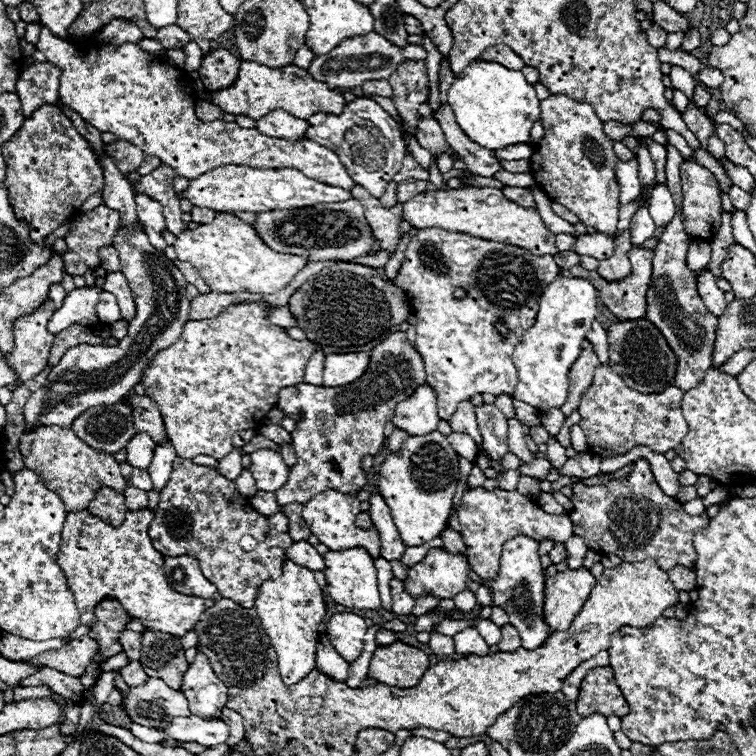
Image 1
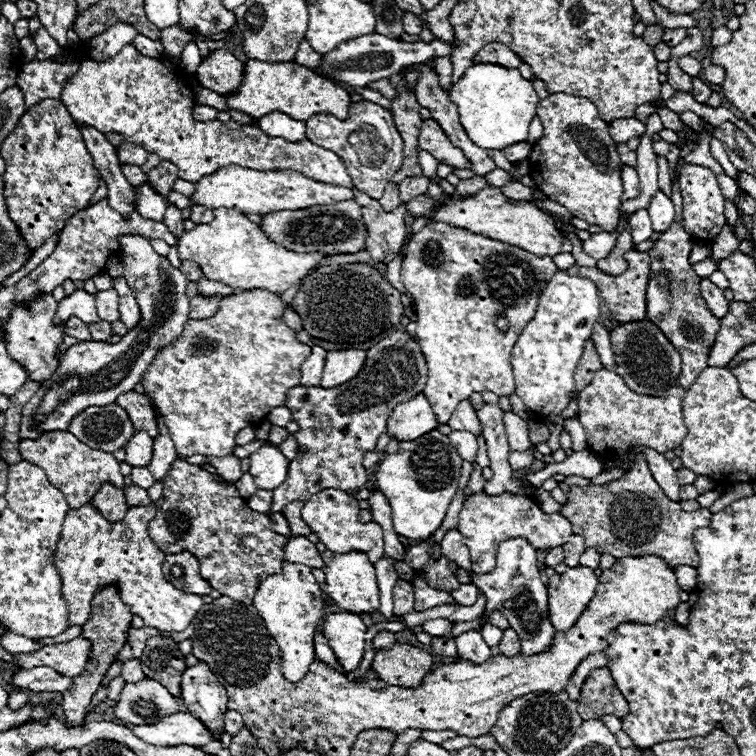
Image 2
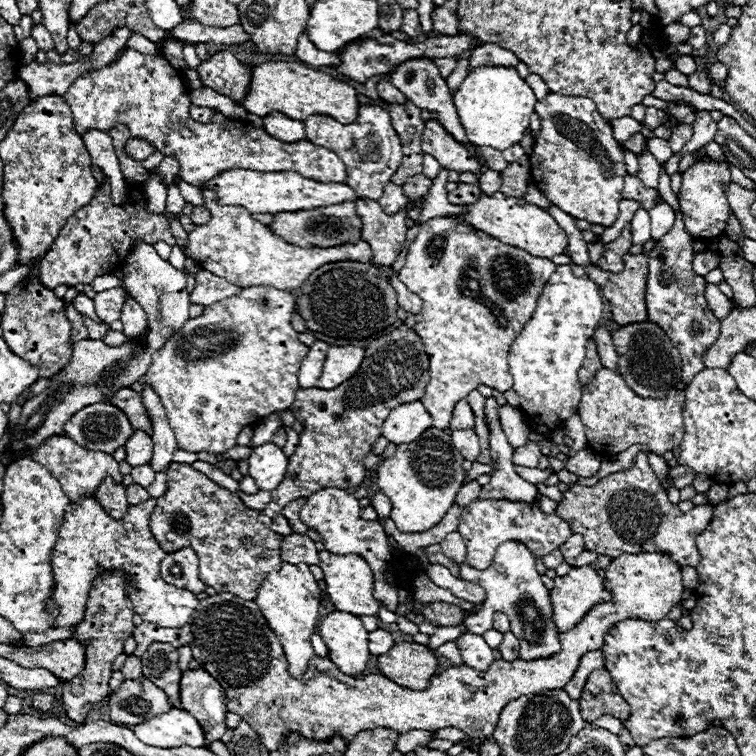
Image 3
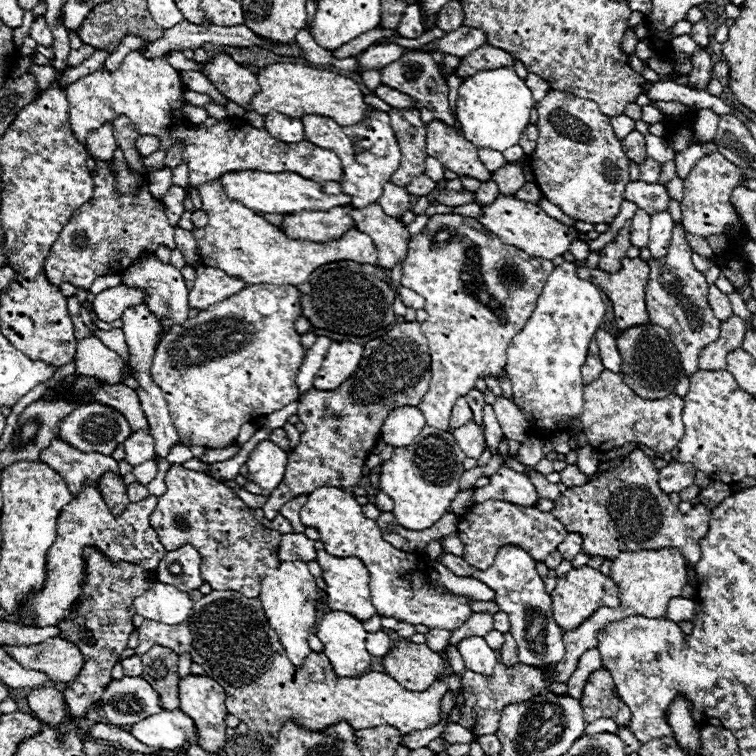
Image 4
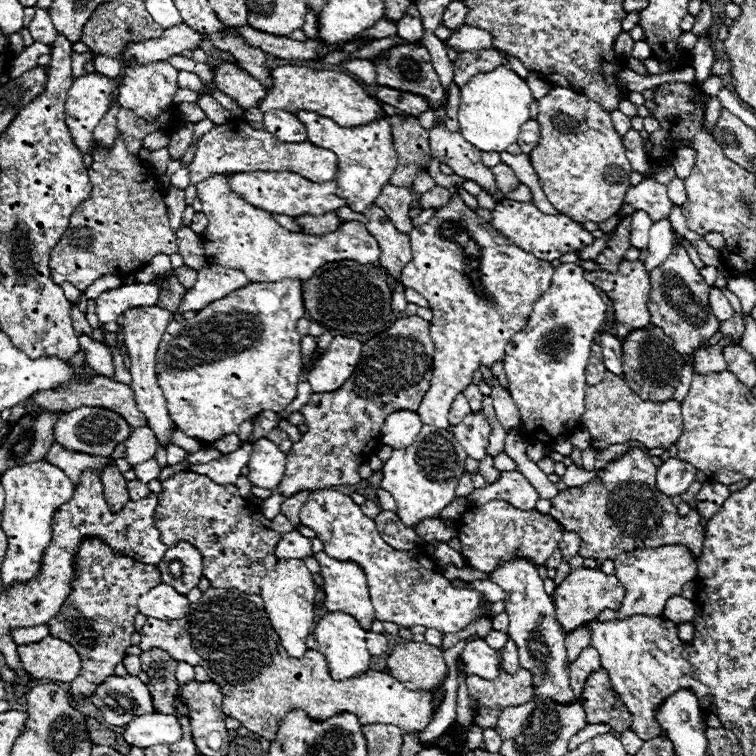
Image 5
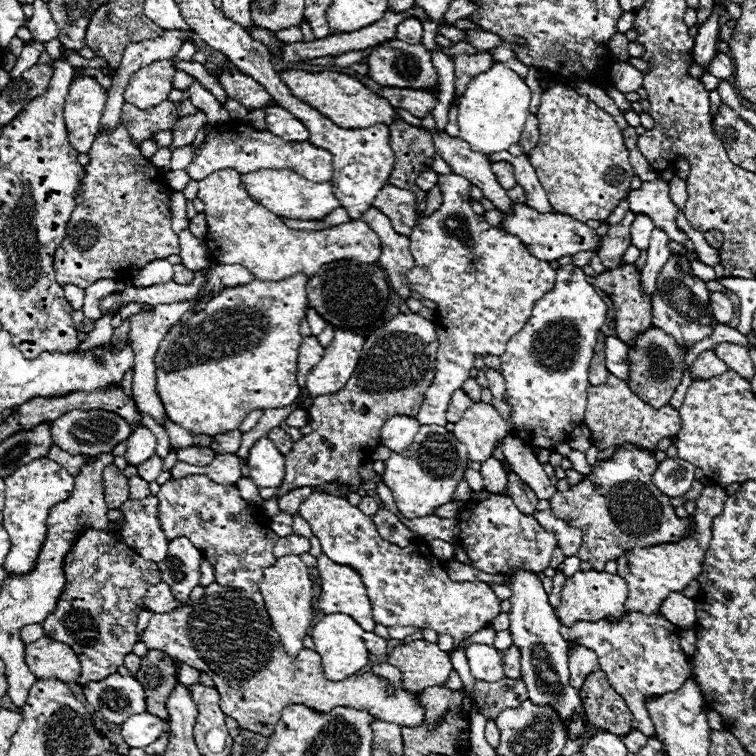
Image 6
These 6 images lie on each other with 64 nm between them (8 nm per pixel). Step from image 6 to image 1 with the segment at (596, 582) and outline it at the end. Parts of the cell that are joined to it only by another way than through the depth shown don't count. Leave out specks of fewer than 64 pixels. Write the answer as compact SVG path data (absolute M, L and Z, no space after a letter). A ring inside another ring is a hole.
M566 570L546 578L544 620L552 630L568 630L584 602L588 600L596 578L590 570Z

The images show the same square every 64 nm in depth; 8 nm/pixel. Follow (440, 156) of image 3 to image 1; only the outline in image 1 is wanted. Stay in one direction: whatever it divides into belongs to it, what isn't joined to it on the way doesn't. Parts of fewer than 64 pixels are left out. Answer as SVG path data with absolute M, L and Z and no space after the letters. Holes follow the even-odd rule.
M420 116L420 122L416 126L416 132L414 132L418 144L422 148L426 148L432 156L438 156L440 152L452 152L452 148L448 148L448 142L444 138L444 132L440 128L440 124L434 120L434 118L422 118Z

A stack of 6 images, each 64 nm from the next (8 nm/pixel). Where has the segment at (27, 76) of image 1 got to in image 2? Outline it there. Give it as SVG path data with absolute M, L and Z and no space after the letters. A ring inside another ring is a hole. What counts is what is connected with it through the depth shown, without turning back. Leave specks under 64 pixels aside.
M50 60L44 62L28 62L20 68L20 76L16 86L24 94L26 110L30 110L34 104L52 98L58 100L62 94L62 84L66 78L70 78L78 70L76 64L56 64Z

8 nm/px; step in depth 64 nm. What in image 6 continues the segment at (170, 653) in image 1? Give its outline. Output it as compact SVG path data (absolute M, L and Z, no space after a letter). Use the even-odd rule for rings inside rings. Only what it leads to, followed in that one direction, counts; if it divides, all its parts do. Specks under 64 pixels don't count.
M150 650L146 656L142 656L142 666L134 676L144 686L148 712L160 718L168 718L166 700L176 686L174 658L162 654L160 650Z

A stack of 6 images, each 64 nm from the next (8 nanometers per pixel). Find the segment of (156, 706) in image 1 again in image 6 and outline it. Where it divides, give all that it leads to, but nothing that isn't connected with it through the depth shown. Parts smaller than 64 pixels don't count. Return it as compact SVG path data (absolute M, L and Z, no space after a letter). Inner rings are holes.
M110 674L100 682L90 682L82 692L106 722L114 722L118 726L132 714L146 712L146 694L134 676Z

